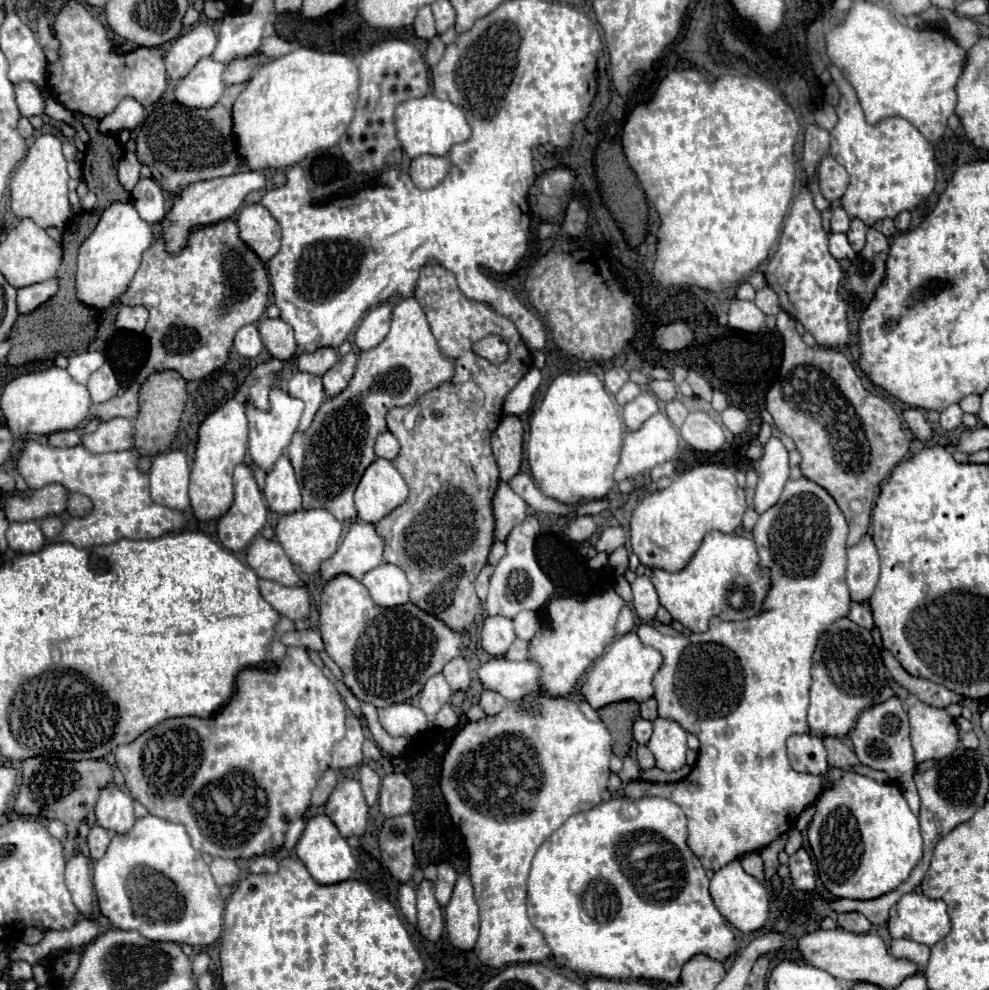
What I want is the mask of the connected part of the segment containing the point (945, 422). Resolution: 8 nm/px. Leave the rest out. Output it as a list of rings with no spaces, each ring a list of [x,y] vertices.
[[[950,405],[946,411],[942,411],[940,425],[944,429],[956,429],[956,427],[960,427],[960,423],[962,423],[962,411],[958,405]]]

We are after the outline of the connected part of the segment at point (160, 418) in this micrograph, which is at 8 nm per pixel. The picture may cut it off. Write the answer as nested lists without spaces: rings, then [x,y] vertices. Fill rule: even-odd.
[[[156,371],[146,377],[138,391],[138,417],[134,419],[134,449],[140,457],[154,457],[170,449],[186,405],[186,381],[178,371]]]

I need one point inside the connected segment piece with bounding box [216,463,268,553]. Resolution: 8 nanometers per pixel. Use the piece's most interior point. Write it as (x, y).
(244, 521)

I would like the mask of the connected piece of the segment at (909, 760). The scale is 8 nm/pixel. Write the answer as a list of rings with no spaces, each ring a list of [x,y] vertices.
[[[892,697],[880,705],[874,705],[870,709],[866,709],[856,727],[854,727],[854,735],[852,735],[852,743],[856,749],[856,755],[860,759],[862,765],[868,765],[872,769],[884,771],[888,773],[888,777],[902,789],[910,809],[918,815],[918,807],[920,807],[920,799],[918,799],[918,791],[914,785],[914,771],[916,771],[916,759],[914,759],[914,749],[910,743],[910,723],[908,723],[908,715],[902,709],[902,703],[898,697]]]

